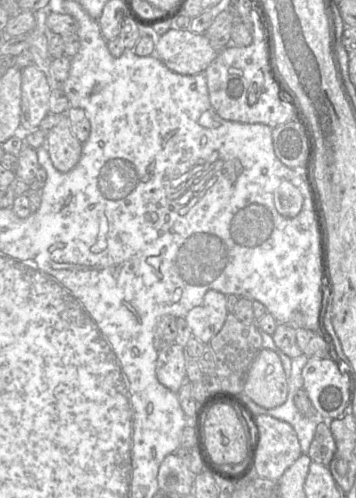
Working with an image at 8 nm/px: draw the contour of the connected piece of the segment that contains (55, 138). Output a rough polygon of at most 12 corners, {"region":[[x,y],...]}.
{"region":[[67,115],[46,137],[53,166],[71,171],[82,145],[72,133]]}

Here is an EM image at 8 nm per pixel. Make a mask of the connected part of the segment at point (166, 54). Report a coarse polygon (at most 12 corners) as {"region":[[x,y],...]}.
{"region":[[169,29],[154,55],[181,75],[204,73],[216,50],[204,34]]}

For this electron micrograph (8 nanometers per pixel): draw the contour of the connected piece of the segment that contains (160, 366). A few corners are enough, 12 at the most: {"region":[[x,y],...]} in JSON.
{"region":[[185,347],[158,351],[156,376],[178,393],[187,381]]}

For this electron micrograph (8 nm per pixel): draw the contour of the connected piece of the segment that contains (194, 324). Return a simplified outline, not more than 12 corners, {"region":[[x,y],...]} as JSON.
{"region":[[209,290],[185,318],[192,336],[209,344],[227,315],[226,295]]}

